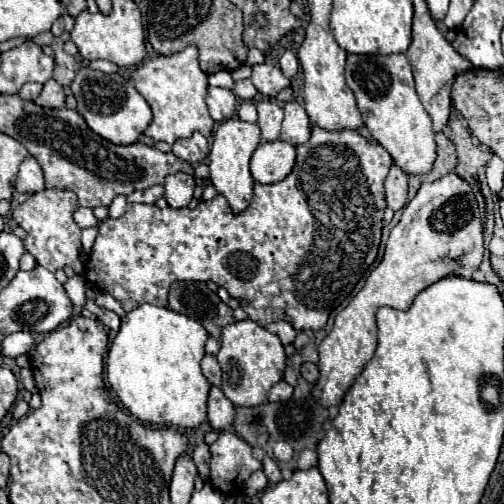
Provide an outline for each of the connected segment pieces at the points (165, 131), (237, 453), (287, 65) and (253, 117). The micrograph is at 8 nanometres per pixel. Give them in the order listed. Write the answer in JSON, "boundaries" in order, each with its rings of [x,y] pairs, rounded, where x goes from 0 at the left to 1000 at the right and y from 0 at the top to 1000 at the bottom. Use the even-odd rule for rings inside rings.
{"boundaries":[[[[371,93],[339,113],[312,109],[304,117],[288,117],[264,145],[268,177],[288,192],[296,212],[304,216],[304,240],[288,256],[304,280],[327,280],[343,288],[351,276],[379,272],[387,260],[403,264],[407,272],[423,260],[423,236],[411,220],[411,149],[395,137],[391,125],[391,97]]],[[[438,855],[435,871],[415,887],[419,895],[419,958],[446,982],[466,982],[498,938],[518,931],[498,899],[498,883],[462,855]]],[[[565,101],[565,105],[558,109],[558,117],[554,117],[554,133],[558,133],[558,145],[562,145],[565,153],[581,157],[581,153],[589,149],[589,133],[593,133],[585,105],[577,105],[577,101]]],[[[482,200],[482,204],[474,208],[470,228],[474,228],[474,236],[478,236],[478,240],[510,244],[510,216],[506,216],[506,208],[502,208],[498,200]]]]}

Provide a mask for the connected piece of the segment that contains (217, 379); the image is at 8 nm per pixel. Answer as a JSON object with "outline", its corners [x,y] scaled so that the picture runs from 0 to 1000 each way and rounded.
{"outline":[[[407,704],[403,716],[399,716],[399,732],[403,732],[403,744],[415,752],[419,764],[438,764],[438,732],[431,724],[431,712],[427,704]]]}

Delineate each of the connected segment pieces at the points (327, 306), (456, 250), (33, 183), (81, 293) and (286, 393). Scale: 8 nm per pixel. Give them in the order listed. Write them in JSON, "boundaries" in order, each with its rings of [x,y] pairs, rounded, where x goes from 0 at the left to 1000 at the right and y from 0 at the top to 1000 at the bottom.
{"boundaries":[[[[617,252],[617,276],[601,288],[589,288],[589,319],[581,339],[554,363],[542,367],[522,367],[522,363],[506,363],[506,383],[498,395],[498,407],[474,423],[462,427],[446,391],[431,387],[419,399],[399,399],[387,415],[343,415],[343,411],[327,411],[315,415],[312,407],[280,407],[280,403],[256,403],[252,407],[252,423],[236,435],[208,435],[196,442],[196,462],[188,474],[188,486],[181,494],[177,518],[173,518],[173,534],[169,534],[169,554],[188,565],[192,573],[220,581],[248,617],[268,613],[268,605],[300,601],[300,605],[315,605],[315,609],[331,609],[331,585],[335,585],[335,565],[347,558],[423,558],[435,569],[446,569],[450,581],[458,589],[466,589],[478,609],[486,613],[486,621],[494,625],[498,637],[506,637],[518,649],[530,649],[534,641],[546,637],[573,637],[589,657],[629,657],[641,653],[649,641],[653,621],[685,597],[685,589],[700,577],[700,569],[708,565],[708,558],[716,554],[716,546],[732,534],[732,526],[748,514],[748,494],[756,482],[756,446],[760,446],[760,419],[768,411],[764,403],[764,379],[760,379],[760,359],[772,343],[772,331],[780,327],[776,308],[756,292],[756,288],[740,288],[732,284],[724,272],[716,272],[708,260],[645,260],[637,252]]],[[[903,339],[879,347],[875,355],[859,363],[839,363],[827,379],[827,387],[804,407],[796,438],[776,454],[764,506],[756,522],[736,538],[728,550],[720,573],[700,589],[700,597],[665,629],[665,645],[657,661],[637,677],[633,685],[633,752],[621,768],[621,792],[641,808],[673,804],[708,752],[708,744],[720,736],[720,728],[736,716],[744,692],[748,692],[748,645],[744,645],[744,621],[752,609],[772,605],[780,613],[812,613],[823,585],[851,569],[859,558],[871,558],[875,550],[887,550],[891,542],[907,542],[919,550],[935,550],[938,538],[954,526],[958,514],[958,462],[954,462],[954,431],[946,415],[946,395],[935,375],[935,367],[915,355]]],[[[58,308],[38,331],[38,343],[34,343],[34,355],[30,355],[30,379],[38,379],[38,383],[77,383],[85,375],[89,371],[85,371],[81,327]]],[[[161,546],[137,550],[125,569],[129,569],[133,589],[141,593],[145,605],[153,605],[153,609],[165,609],[169,605],[169,554]]],[[[554,756],[550,764],[542,764],[542,772],[534,776],[534,796],[538,800],[554,800],[554,796],[569,796],[581,784],[581,768],[569,756]]]]}

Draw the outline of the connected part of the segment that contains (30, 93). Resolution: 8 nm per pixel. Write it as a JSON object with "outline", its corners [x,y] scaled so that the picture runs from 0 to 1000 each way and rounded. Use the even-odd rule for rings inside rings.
{"outline":[[[50,165],[46,169],[46,177],[34,185],[42,196],[54,196],[54,200],[69,200],[73,196],[73,188],[81,185],[81,177],[85,177],[85,169],[81,165]]]}

